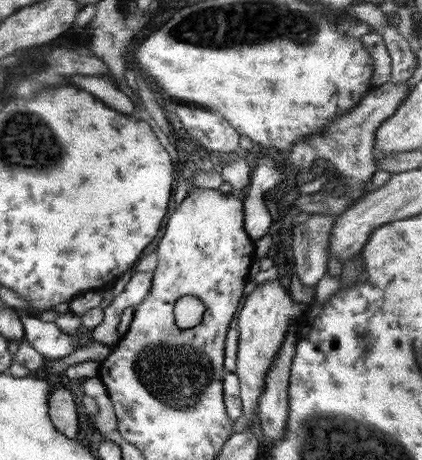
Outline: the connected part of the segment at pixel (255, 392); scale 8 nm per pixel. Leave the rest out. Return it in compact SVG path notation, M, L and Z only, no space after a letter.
M270 280L261 284L258 284L256 289L246 296L244 306L238 313L239 338L235 374L239 377L243 410L241 416L233 422L231 434L240 433L250 428L252 418L258 411L259 397L263 394L266 372L272 366L290 322L297 319L303 307L290 298L278 280Z

